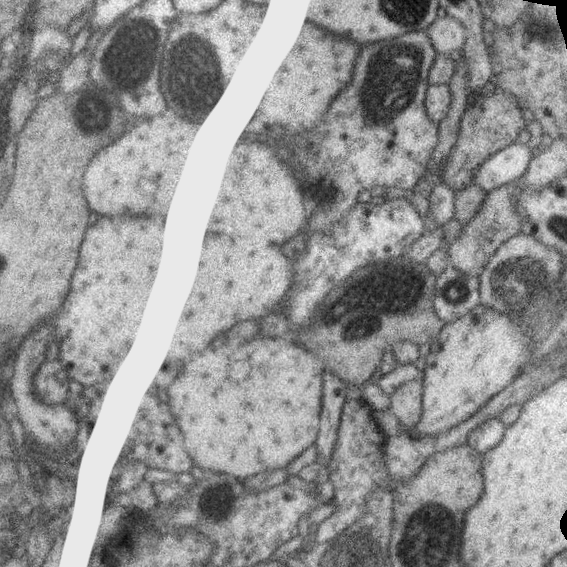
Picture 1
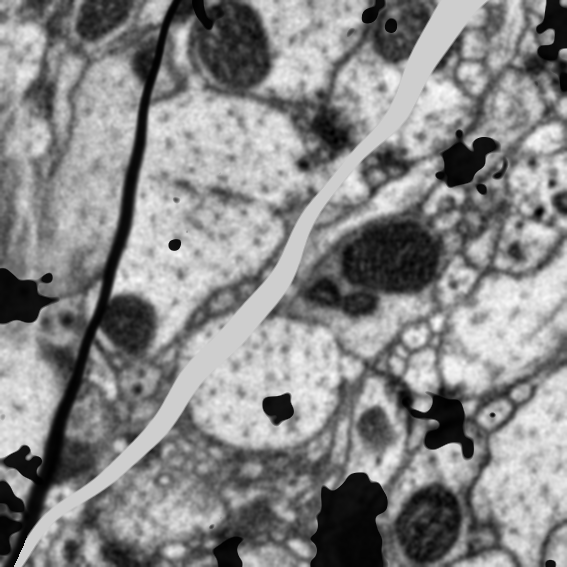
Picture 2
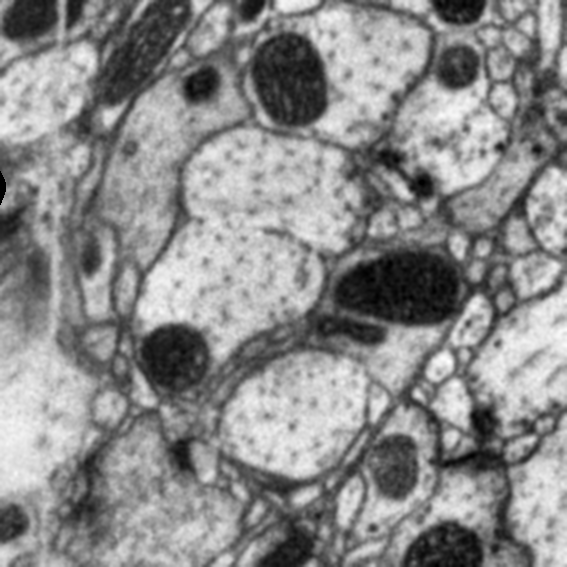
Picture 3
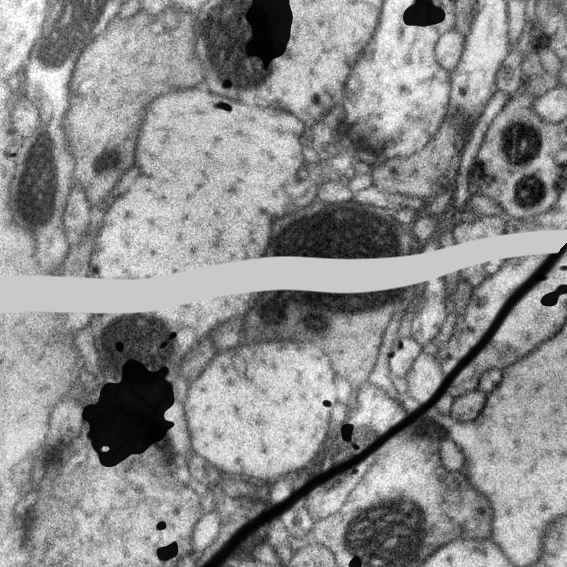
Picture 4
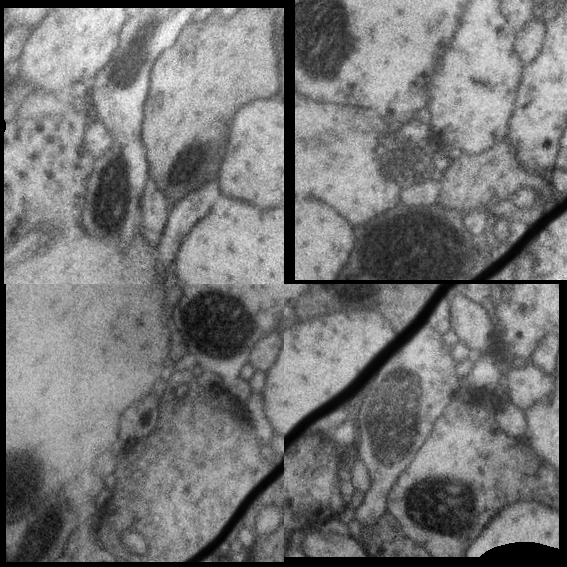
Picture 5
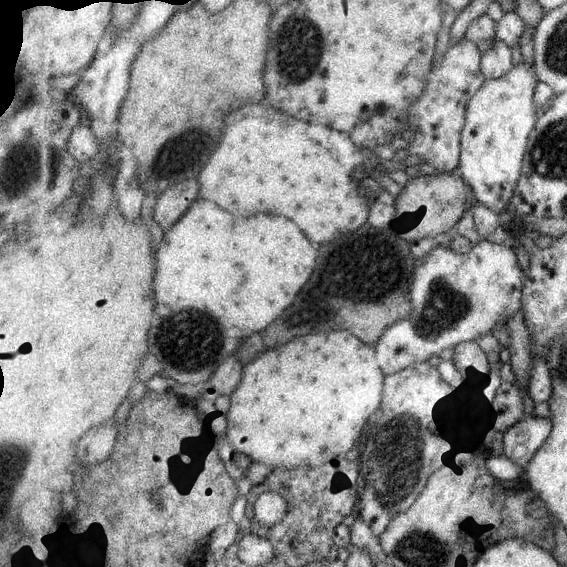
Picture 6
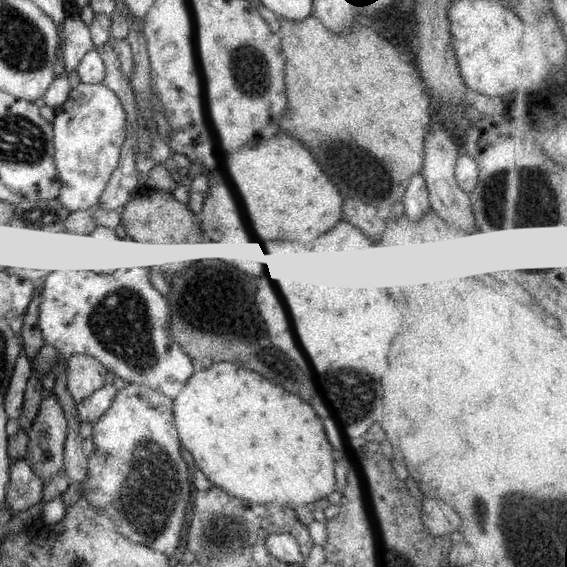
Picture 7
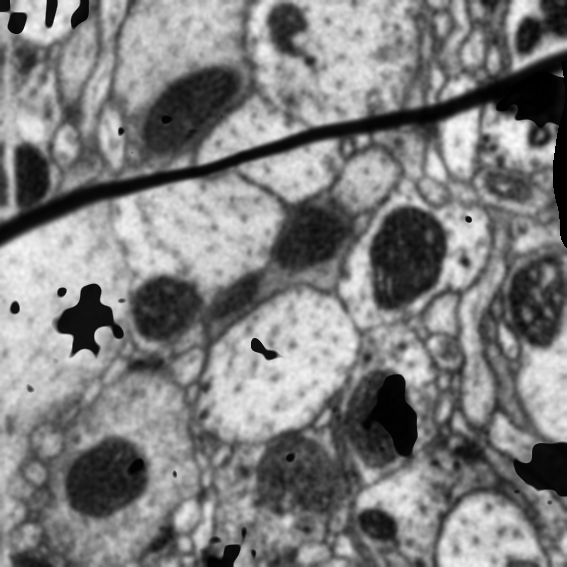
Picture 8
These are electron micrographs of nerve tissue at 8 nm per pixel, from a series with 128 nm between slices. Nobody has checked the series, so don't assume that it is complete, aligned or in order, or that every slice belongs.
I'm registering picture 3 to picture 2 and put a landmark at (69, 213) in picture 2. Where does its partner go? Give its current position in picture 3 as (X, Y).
(92, 238)

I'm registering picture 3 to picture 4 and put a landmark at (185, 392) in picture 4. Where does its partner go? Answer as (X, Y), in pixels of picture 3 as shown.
(227, 403)

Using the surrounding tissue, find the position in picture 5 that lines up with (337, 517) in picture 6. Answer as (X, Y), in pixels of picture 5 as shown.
(346, 474)

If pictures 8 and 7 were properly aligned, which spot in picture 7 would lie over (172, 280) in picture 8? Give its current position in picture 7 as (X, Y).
(329, 374)

